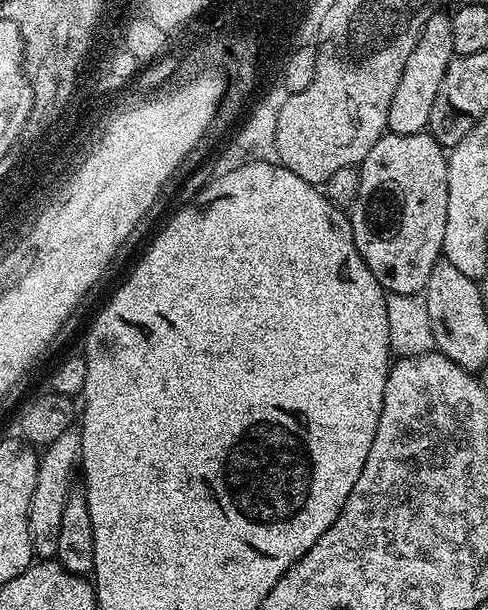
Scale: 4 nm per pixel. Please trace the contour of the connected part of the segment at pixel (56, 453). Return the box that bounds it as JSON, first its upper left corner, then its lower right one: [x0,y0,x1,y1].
[28,428,80,559]

